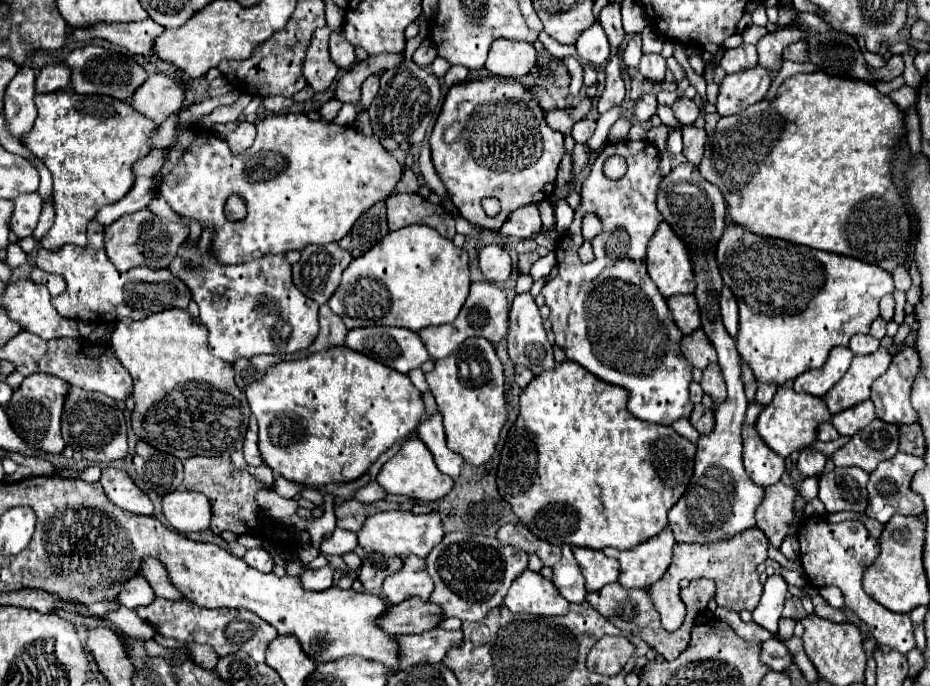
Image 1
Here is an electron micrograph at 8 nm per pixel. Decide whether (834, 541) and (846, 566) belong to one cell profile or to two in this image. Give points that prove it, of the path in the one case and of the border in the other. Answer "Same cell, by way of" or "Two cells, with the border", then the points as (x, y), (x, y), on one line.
Same cell, by way of (839, 556)

